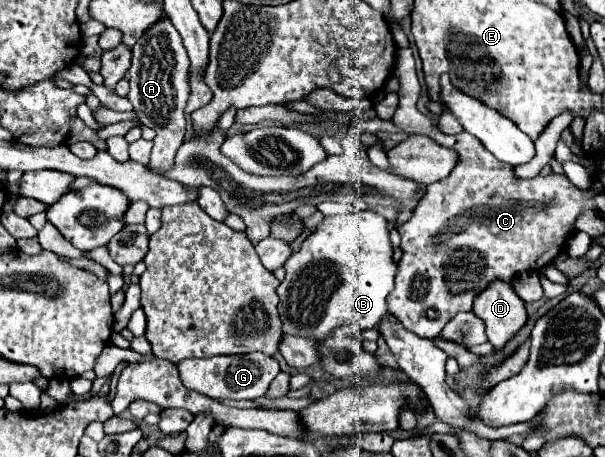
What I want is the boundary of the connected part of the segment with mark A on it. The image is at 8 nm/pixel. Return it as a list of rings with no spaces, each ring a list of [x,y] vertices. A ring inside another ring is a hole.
[[[161,19],[133,47],[133,57],[129,67],[129,93],[127,93],[127,99],[131,101],[139,121],[157,133],[151,151],[151,167],[157,167],[159,171],[171,169],[175,151],[181,147],[185,137],[183,109],[189,95],[187,75],[189,75],[189,59],[183,41],[179,39],[179,33],[175,31],[173,23],[169,23],[169,19]]]

